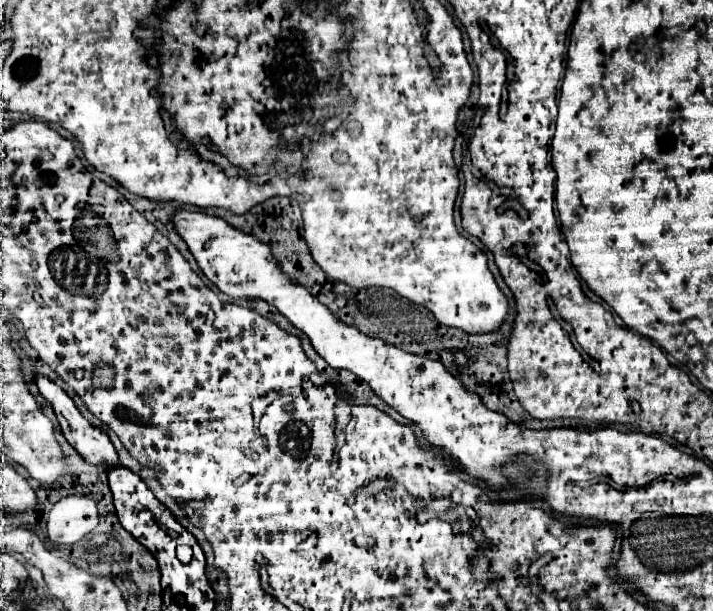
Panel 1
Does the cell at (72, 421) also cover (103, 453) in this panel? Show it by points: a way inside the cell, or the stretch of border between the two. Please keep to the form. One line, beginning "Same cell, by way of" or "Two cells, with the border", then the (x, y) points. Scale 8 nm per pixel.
Same cell, by way of (81, 428), (81, 440)

